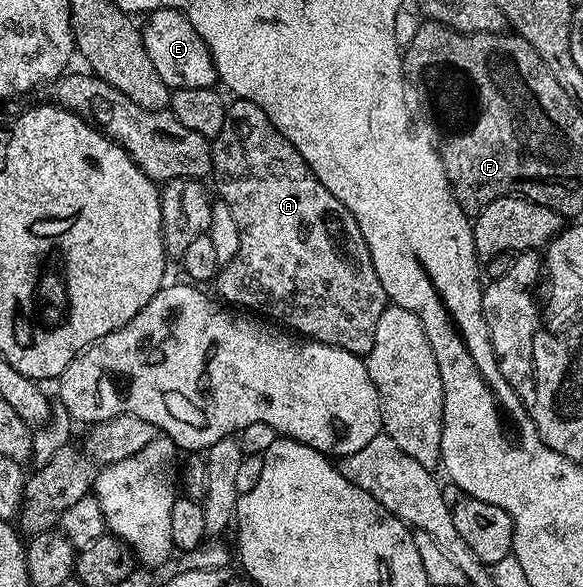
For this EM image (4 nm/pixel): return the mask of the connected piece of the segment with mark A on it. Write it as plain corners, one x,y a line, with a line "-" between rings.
242,98
230,101
223,128
211,145
212,181
217,181
220,201
229,206
239,228
239,250
230,262
222,265
215,279
215,287
226,298
224,301
256,312
306,339
368,356
371,344
375,344
375,324
383,316
387,299
355,216
327,192
291,140
278,132
263,108
254,102

